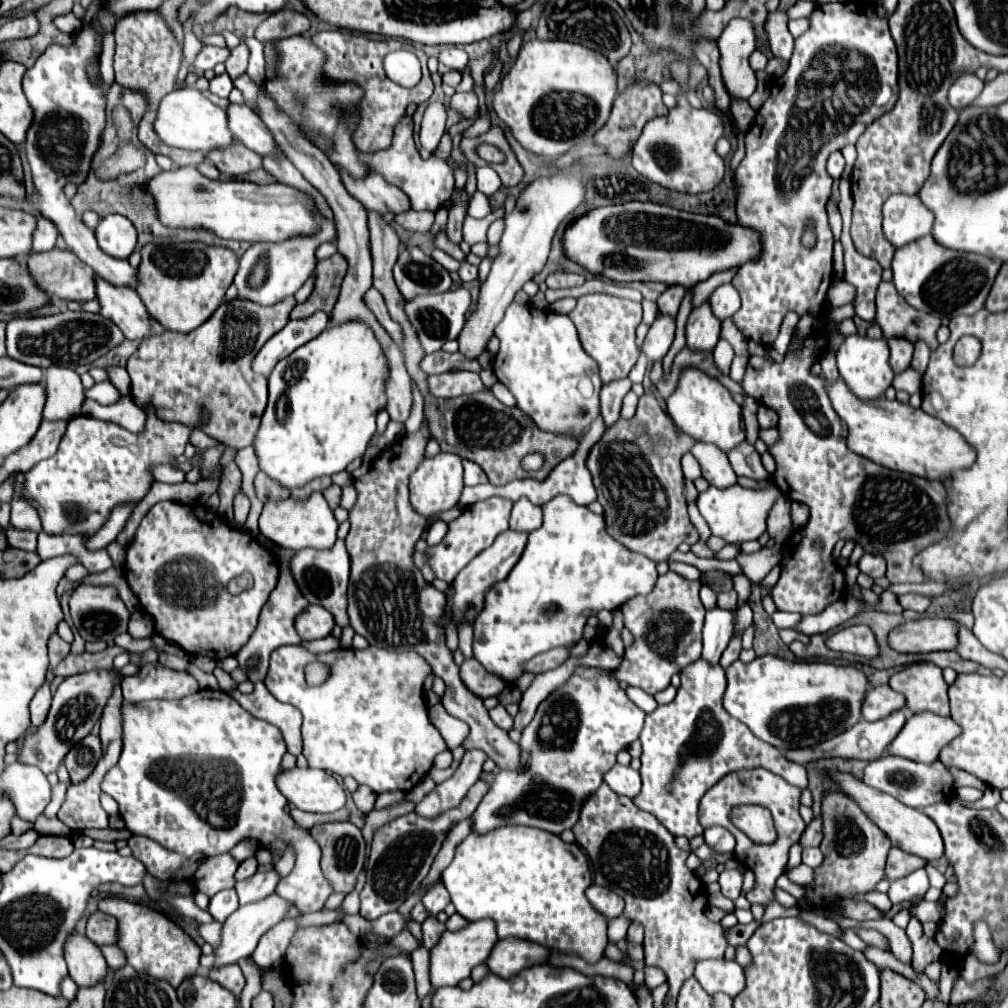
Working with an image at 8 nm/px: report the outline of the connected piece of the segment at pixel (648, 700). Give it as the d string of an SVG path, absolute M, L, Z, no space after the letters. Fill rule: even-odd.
M629 687L627 689L627 695L635 701L635 705L639 705L645 713L651 713L655 707L657 707L657 701L649 695L649 693L645 693L643 689L639 689L639 687Z

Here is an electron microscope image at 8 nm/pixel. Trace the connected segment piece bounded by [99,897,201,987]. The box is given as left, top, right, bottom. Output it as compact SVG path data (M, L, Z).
M103 897L99 899L99 911L109 913L117 917L119 921L119 947L127 955L127 963L141 971L149 973L157 979L163 979L171 983L173 987L181 985L181 981L189 975L195 975L199 969L199 957L201 949L199 945L179 927L175 925L169 917L161 915L159 911L121 899L121 897Z

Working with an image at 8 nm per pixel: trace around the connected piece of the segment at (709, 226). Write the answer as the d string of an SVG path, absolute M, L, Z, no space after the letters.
M629 201L621 205L611 205L611 207L597 207L581 215L577 221L573 221L565 229L561 237L561 245L563 245L565 257L585 267L591 275L603 275L619 283L661 281L665 285L683 285L691 289L693 285L705 281L709 275L717 271L739 267L749 259L755 259L759 255L761 239L757 231L751 231L737 223L735 225L725 223L723 219L713 215L695 215L695 213L679 211L659 203L649 203L649 201L645 203Z

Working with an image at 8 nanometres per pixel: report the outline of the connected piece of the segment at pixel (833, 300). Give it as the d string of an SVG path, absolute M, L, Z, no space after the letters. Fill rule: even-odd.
M835 279L833 285L829 287L829 305L831 305L831 307L847 305L847 303L853 301L853 297L855 297L855 289L853 289L853 285L849 285L847 281Z

